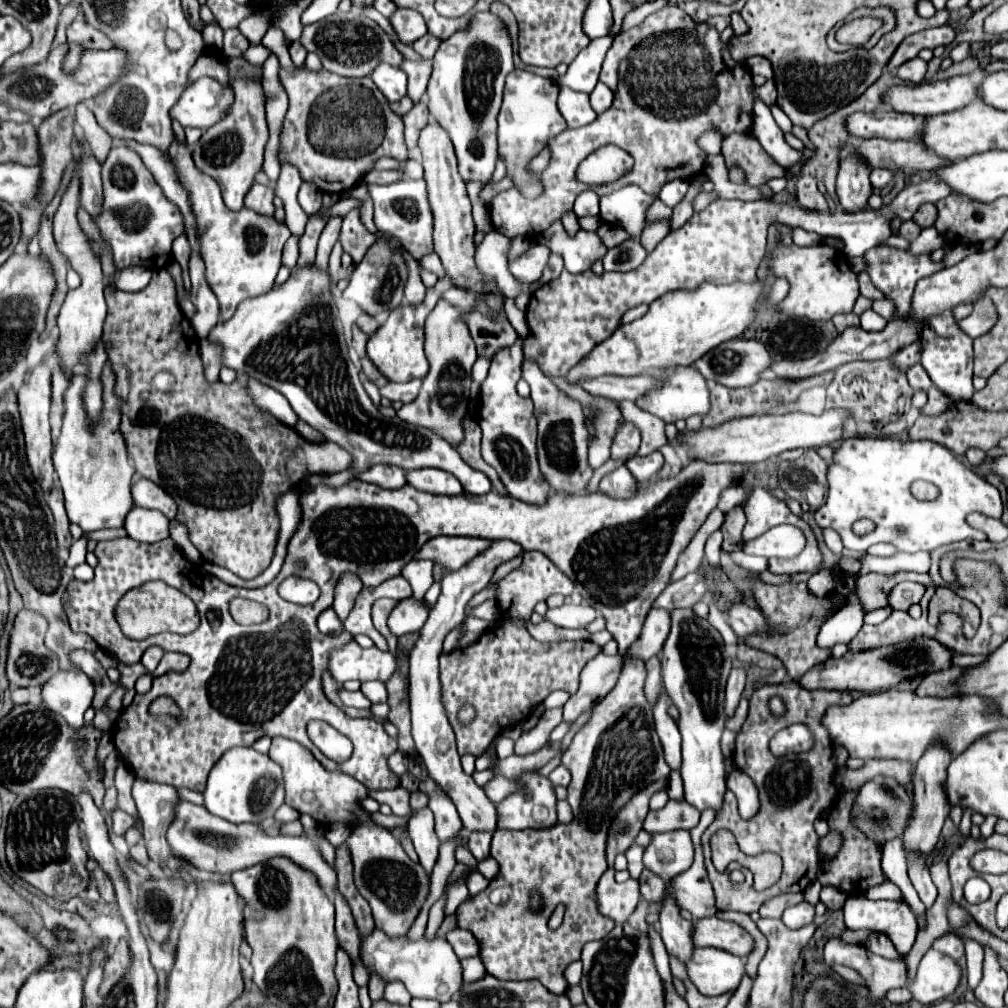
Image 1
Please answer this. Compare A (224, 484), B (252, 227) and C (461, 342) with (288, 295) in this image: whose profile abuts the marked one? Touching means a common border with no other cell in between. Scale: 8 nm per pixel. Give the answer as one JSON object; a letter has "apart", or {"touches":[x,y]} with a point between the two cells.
{"A":{"touches":[342,449]},"B":{"touches":[245,299]},"C":{"touches":[428,429]}}

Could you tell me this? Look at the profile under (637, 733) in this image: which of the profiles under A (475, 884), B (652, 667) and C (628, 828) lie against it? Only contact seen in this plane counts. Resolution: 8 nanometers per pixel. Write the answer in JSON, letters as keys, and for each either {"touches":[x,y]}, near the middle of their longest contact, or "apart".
{"A":{"touches":[481,891]},"B":{"touches":[643,686]},"C":{"touches":[617,814]}}

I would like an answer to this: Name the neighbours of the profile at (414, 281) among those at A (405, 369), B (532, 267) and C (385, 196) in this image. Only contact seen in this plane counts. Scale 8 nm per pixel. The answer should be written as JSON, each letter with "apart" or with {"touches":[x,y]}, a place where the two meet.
{"A":{"touches":[419,303]},"B":"apart","C":{"touches":[414,259]}}

